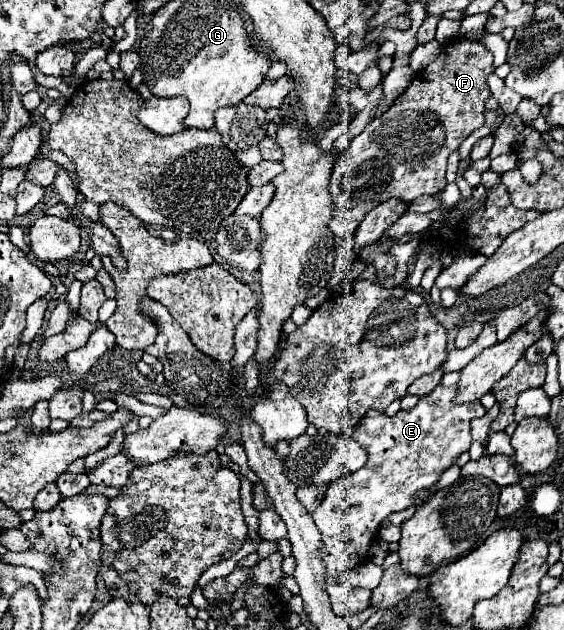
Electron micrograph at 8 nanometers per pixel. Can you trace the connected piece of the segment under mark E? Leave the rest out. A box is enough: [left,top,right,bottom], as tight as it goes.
[312,385,486,585]

